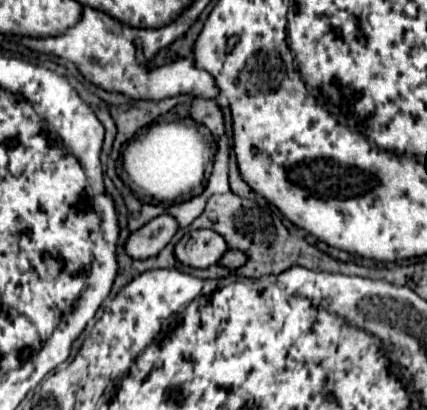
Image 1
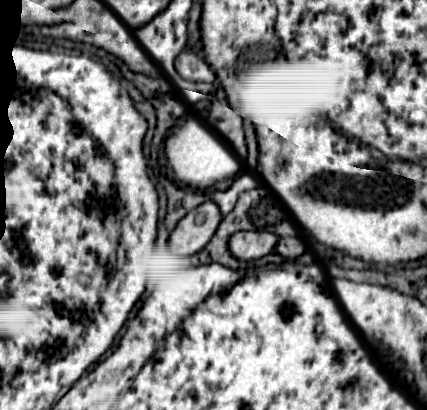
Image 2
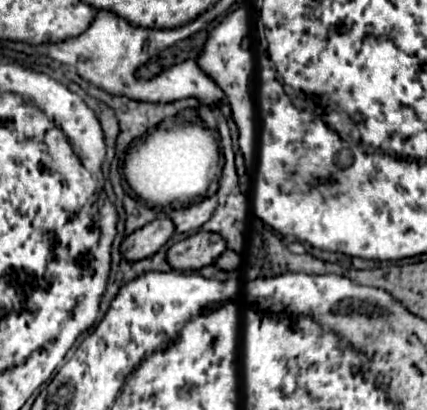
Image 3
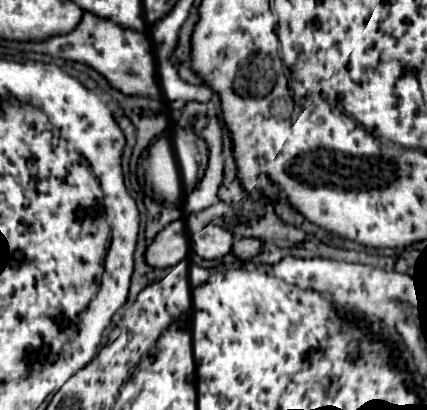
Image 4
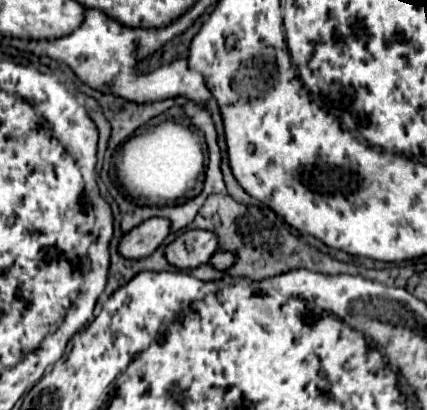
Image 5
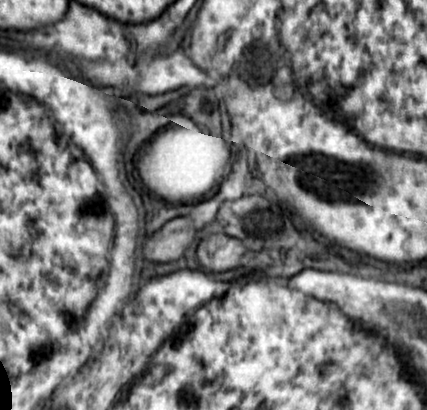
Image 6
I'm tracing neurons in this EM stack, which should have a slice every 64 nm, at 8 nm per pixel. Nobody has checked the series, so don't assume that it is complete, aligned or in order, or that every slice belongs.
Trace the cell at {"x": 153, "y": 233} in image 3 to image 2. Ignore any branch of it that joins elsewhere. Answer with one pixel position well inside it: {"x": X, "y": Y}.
{"x": 196, "y": 229}

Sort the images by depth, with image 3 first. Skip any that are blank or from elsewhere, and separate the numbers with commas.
3, 5, 1, 6, 4, 2

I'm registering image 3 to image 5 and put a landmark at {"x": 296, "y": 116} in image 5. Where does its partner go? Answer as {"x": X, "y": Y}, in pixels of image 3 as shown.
{"x": 278, "y": 116}

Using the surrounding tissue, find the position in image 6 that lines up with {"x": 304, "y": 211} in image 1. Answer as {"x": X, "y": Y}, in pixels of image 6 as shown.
{"x": 315, "y": 215}

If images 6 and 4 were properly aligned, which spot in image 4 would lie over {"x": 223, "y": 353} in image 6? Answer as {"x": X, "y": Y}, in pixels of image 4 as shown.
{"x": 209, "y": 340}

